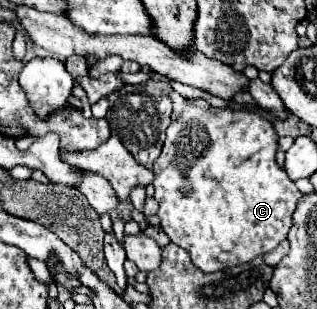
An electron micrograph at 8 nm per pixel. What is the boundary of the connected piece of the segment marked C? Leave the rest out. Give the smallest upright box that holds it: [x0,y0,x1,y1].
[154,93,300,273]

